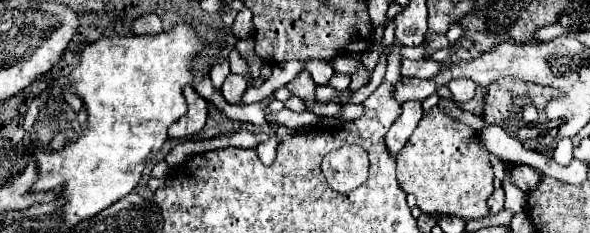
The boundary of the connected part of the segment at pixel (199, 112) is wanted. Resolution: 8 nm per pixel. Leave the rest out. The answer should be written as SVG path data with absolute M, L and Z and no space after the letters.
M192 85L184 87L184 97L188 103L188 113L184 117L180 117L176 123L172 123L168 129L168 137L176 139L176 141L194 137L204 127L206 117L208 117L206 101L194 91Z

